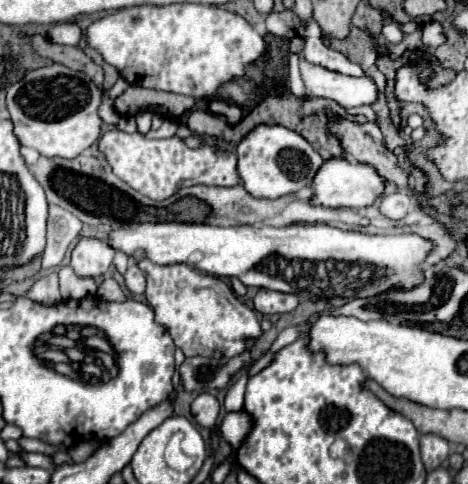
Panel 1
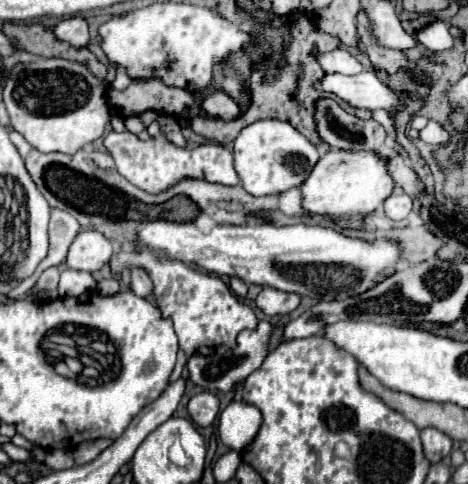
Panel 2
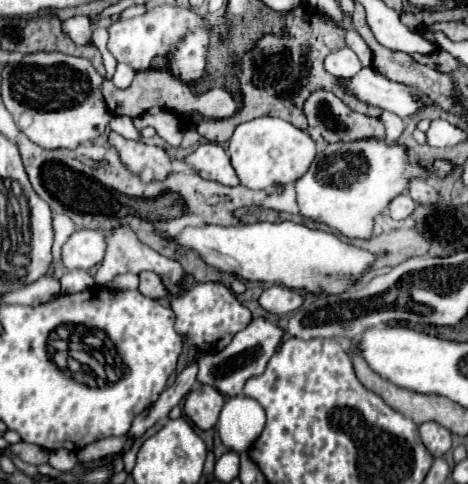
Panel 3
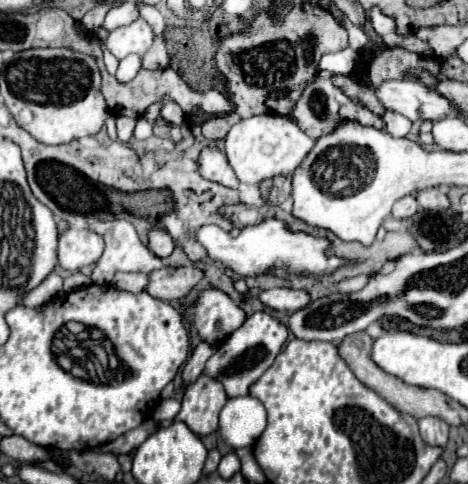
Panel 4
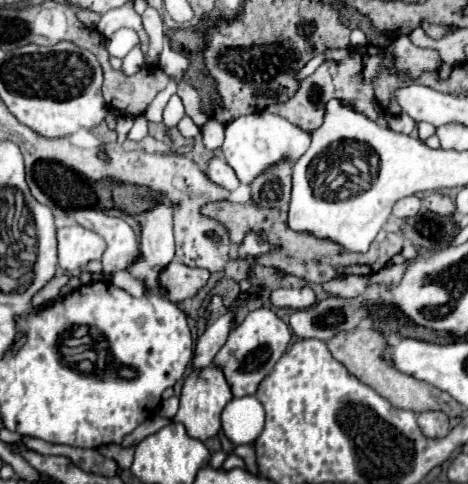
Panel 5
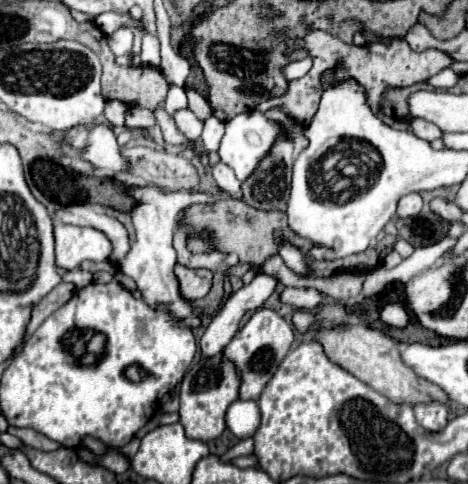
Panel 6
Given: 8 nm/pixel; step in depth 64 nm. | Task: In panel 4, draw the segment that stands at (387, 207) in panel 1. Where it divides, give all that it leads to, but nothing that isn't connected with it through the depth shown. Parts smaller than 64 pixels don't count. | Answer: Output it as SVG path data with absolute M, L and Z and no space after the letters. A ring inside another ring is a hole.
M404 196L404 198L400 198L396 204L394 204L394 208L392 208L392 216L394 218L410 218L410 216L414 216L418 212L418 200L414 198L414 196Z

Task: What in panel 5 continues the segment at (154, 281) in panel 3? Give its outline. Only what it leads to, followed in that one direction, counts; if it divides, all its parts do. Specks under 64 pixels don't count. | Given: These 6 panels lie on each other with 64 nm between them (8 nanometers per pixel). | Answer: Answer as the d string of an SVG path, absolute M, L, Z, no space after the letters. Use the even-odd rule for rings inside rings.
M172 262L160 274L160 284L166 290L166 298L172 302L182 302L196 296L208 282L210 272L204 268L188 268L182 262Z

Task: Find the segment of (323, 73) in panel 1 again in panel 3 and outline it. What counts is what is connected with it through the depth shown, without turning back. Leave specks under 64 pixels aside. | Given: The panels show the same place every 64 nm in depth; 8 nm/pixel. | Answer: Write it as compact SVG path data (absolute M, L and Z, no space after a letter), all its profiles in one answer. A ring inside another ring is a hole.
M362 68L356 76L342 78L340 82L362 102L394 112L402 118L414 118L424 108L434 104L432 100L426 104L424 94L408 88L406 84L394 82L386 76L376 76L372 68Z

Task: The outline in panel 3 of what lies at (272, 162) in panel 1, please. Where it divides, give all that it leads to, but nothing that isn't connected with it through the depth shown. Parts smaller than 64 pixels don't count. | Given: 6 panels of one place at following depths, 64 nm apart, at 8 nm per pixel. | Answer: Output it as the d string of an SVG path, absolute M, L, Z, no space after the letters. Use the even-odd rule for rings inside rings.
M262 116L236 126L232 138L228 140L228 156L240 178L240 184L250 190L266 190L272 184L290 184L300 178L312 156L316 156L314 140L300 128L292 126L286 120Z

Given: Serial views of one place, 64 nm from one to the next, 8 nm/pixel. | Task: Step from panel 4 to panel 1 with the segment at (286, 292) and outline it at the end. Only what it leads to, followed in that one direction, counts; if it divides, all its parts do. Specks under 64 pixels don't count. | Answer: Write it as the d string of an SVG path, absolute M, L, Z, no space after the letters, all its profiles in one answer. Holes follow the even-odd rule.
M260 288L254 298L254 308L266 316L292 312L296 306L298 306L298 296L276 292L276 290L266 290L266 288Z

